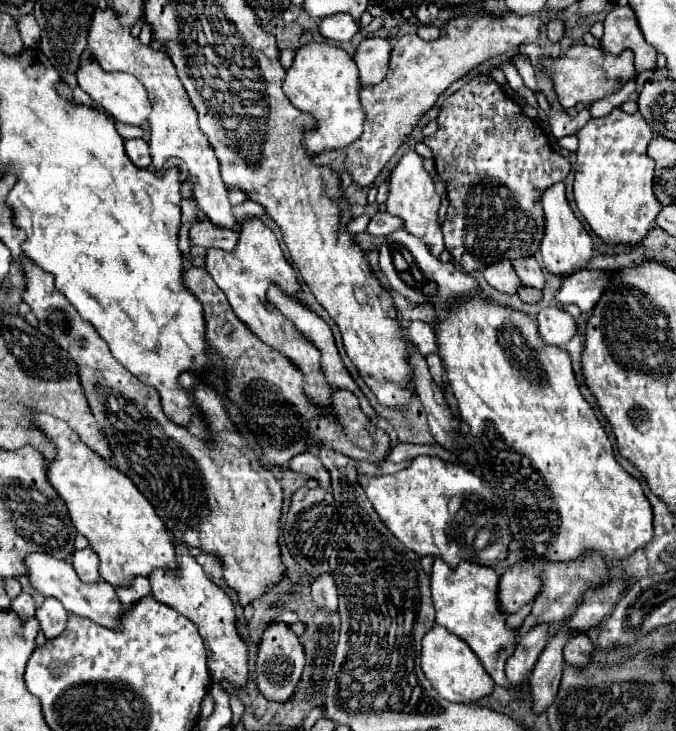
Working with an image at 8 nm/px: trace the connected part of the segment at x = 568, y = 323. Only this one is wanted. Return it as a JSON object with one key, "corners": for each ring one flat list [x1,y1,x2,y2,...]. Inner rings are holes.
{"corners":[[545,307,537,315,539,333,549,345,565,345,577,333,577,321,559,307]]}

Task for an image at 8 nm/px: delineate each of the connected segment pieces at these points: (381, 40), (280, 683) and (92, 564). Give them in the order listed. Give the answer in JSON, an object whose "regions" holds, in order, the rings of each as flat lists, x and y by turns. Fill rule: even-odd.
{"regions":[[[369,37,361,41,353,57,359,69,361,85,375,85,383,81,389,69,391,49,393,49,393,43,387,37]],[[285,623,267,625,263,631,263,639,259,643,259,655,257,655,257,685,263,697,277,703,285,703,287,699,291,699,301,679,303,667,305,667,305,653,299,643,299,637]],[[87,547,83,551,75,551,69,561,75,567,81,581,85,581,85,583,99,581,99,557,91,547]]]}

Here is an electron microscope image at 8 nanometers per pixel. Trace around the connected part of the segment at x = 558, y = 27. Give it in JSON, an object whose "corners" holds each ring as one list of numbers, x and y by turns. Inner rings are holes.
{"corners":[[561,21,547,23,547,37,549,37,553,43,559,43,563,35,565,35,565,25,563,25]]}

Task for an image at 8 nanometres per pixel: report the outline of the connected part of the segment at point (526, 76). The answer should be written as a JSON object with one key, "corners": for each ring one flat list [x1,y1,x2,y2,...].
{"corners":[[519,53,519,55,513,55,511,61,515,61,515,67,517,67,517,71,521,73,525,85,527,85,531,91,539,91,539,85,537,85,537,79,535,79,535,71,533,71,533,65,529,63,529,57,525,57,525,55]]}

